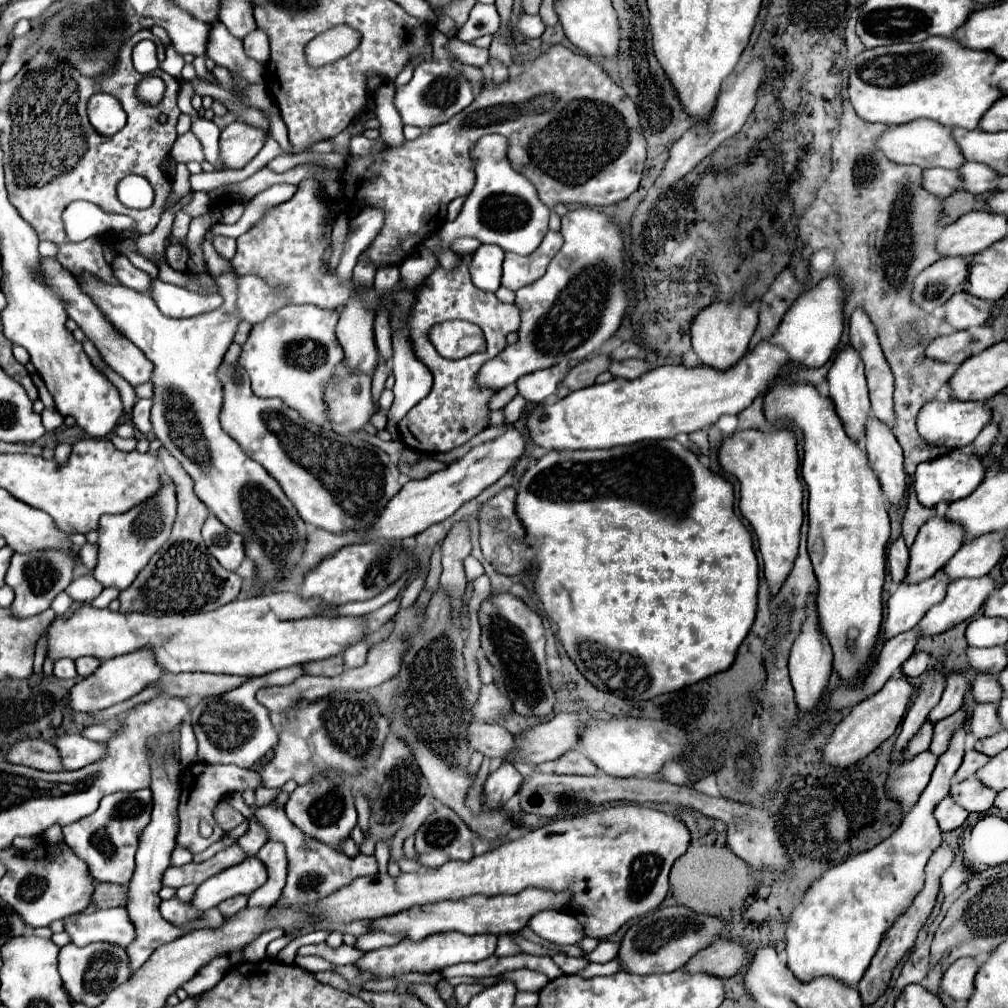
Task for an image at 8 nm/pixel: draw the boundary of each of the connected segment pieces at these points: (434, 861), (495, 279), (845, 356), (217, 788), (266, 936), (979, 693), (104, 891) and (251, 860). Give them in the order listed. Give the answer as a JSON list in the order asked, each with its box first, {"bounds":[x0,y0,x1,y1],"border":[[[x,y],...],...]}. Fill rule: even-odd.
[{"bounds":[415,807,473,869],"border":[[[449,807],[437,809],[415,833],[415,851],[417,851],[415,861],[425,869],[437,869],[451,859],[469,861],[473,859],[473,831]]]},{"bounds":[469,245,503,291],"border":[[[481,245],[469,263],[473,283],[483,291],[497,291],[501,285],[503,251],[497,245]]]},{"bounds":[827,347,871,443],"border":[[[853,347],[843,349],[827,375],[827,387],[829,387],[829,397],[835,403],[835,411],[841,417],[843,425],[845,425],[845,433],[861,443],[865,439],[865,425],[871,417],[871,405],[869,405],[869,393],[867,393],[867,383],[865,383],[865,373],[863,373],[863,363],[857,355],[857,351],[853,351]]]},{"bounds":[177,763,261,853],"border":[[[195,763],[191,765],[191,769],[187,769],[181,777],[181,787],[183,787],[183,797],[179,803],[179,833],[177,833],[177,845],[191,851],[191,853],[199,853],[205,851],[211,843],[219,841],[223,837],[223,829],[215,823],[211,811],[215,809],[215,805],[231,793],[243,793],[247,789],[259,789],[261,785],[261,777],[257,771],[251,769],[241,769],[237,765],[211,765],[211,763]],[[199,771],[199,775],[197,775]],[[203,815],[209,815],[209,823],[213,825],[213,835],[203,839],[199,835],[199,819],[203,819]]]},{"bounds":[243,929,279,963],"border":[[[269,929],[269,931],[265,931],[261,937],[257,937],[253,943],[249,943],[249,945],[243,949],[245,959],[251,961],[251,963],[261,961],[261,959],[263,959],[263,947],[267,947],[269,941],[273,941],[273,939],[277,939],[277,937],[279,937],[279,929]]]},{"bounds":[971,673,1003,703],"border":[[[979,673],[973,679],[971,689],[977,703],[999,703],[1003,697],[1003,689],[997,681],[997,675],[991,673]]]},{"bounds":[93,883,127,909],"border":[[[101,883],[95,887],[93,901],[105,909],[105,907],[115,907],[115,905],[125,905],[127,903],[127,887],[125,885],[113,885],[113,883]]]},{"bounds":[191,857,267,911],"border":[[[247,857],[243,863],[223,869],[221,873],[201,883],[191,903],[199,911],[207,911],[233,895],[241,895],[241,893],[249,895],[251,891],[261,887],[265,881],[267,881],[267,869],[263,861],[257,857]]]}]

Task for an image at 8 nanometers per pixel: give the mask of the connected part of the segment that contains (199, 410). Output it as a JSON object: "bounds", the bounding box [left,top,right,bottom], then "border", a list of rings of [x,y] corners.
{"bounds":[81,273,307,585],"border":[[[221,273],[215,275],[213,281],[217,285],[219,294],[223,296],[224,303],[211,311],[201,313],[187,319],[173,319],[159,311],[155,301],[149,295],[141,295],[125,285],[113,285],[103,287],[99,295],[95,297],[95,279],[91,275],[83,275],[85,283],[81,289],[89,293],[93,303],[101,309],[101,313],[131,341],[135,343],[147,359],[155,365],[155,373],[151,383],[155,385],[153,395],[153,409],[151,409],[151,423],[157,439],[163,443],[163,447],[181,463],[181,467],[189,473],[189,477],[195,481],[195,495],[205,503],[205,507],[229,529],[243,535],[245,543],[245,557],[255,563],[255,577],[253,583],[257,585],[281,585],[287,573],[297,565],[297,561],[303,557],[303,547],[307,541],[307,525],[297,515],[293,503],[287,499],[287,495],[281,491],[279,483],[255,461],[245,457],[241,447],[223,431],[219,423],[219,413],[223,407],[223,385],[217,377],[217,367],[223,361],[223,355],[227,347],[233,341],[235,329],[239,319],[235,317],[235,299],[237,299],[237,277],[233,273]]]}

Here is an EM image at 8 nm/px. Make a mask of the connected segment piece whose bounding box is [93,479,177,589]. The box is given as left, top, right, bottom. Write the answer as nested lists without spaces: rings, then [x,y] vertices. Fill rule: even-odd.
[[[163,479],[161,489],[153,497],[135,505],[133,509],[119,515],[103,515],[97,529],[99,561],[97,567],[93,569],[95,579],[103,587],[127,589],[135,581],[137,573],[149,563],[149,559],[167,543],[175,517],[177,517],[177,495],[171,479]]]

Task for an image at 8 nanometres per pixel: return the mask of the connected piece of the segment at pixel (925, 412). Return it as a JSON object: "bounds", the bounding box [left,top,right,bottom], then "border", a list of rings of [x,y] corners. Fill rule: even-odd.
{"bounds":[917,399,991,449],"border":[[[949,399],[949,401],[931,401],[927,403],[917,417],[917,431],[927,443],[933,445],[945,445],[949,449],[961,449],[969,445],[985,425],[991,423],[991,409],[985,403],[979,401],[959,401],[959,399]]]}

